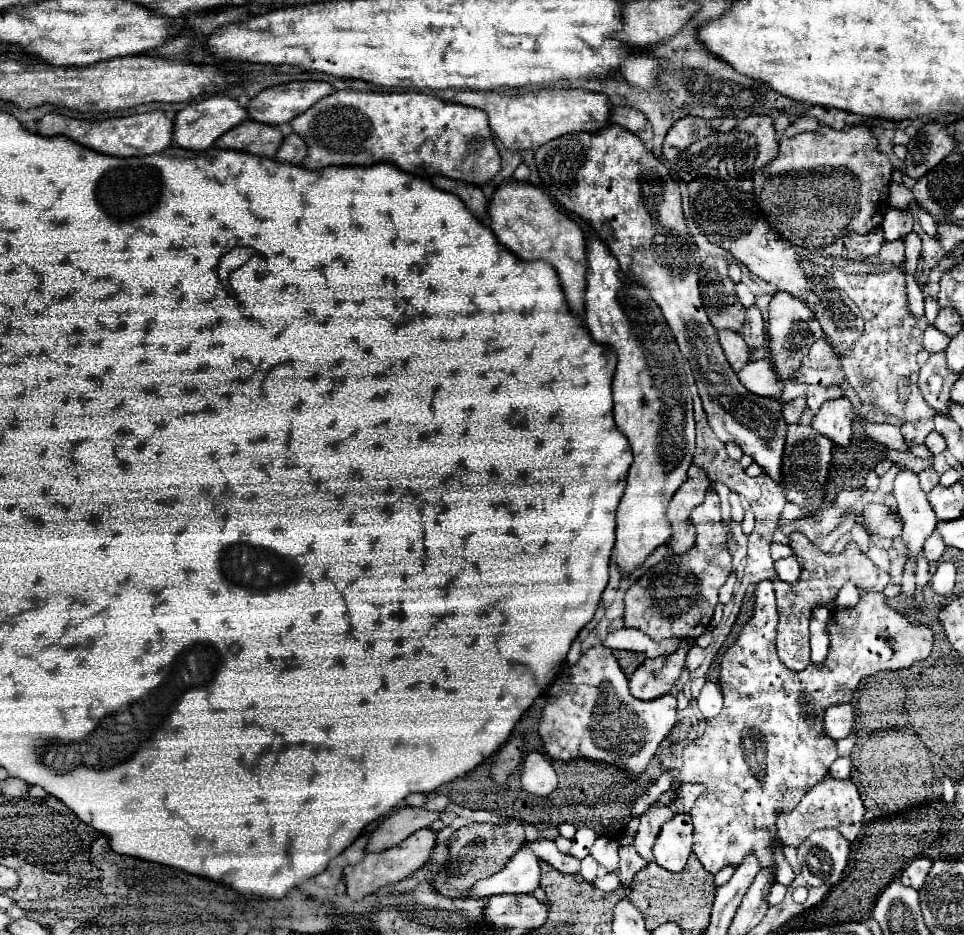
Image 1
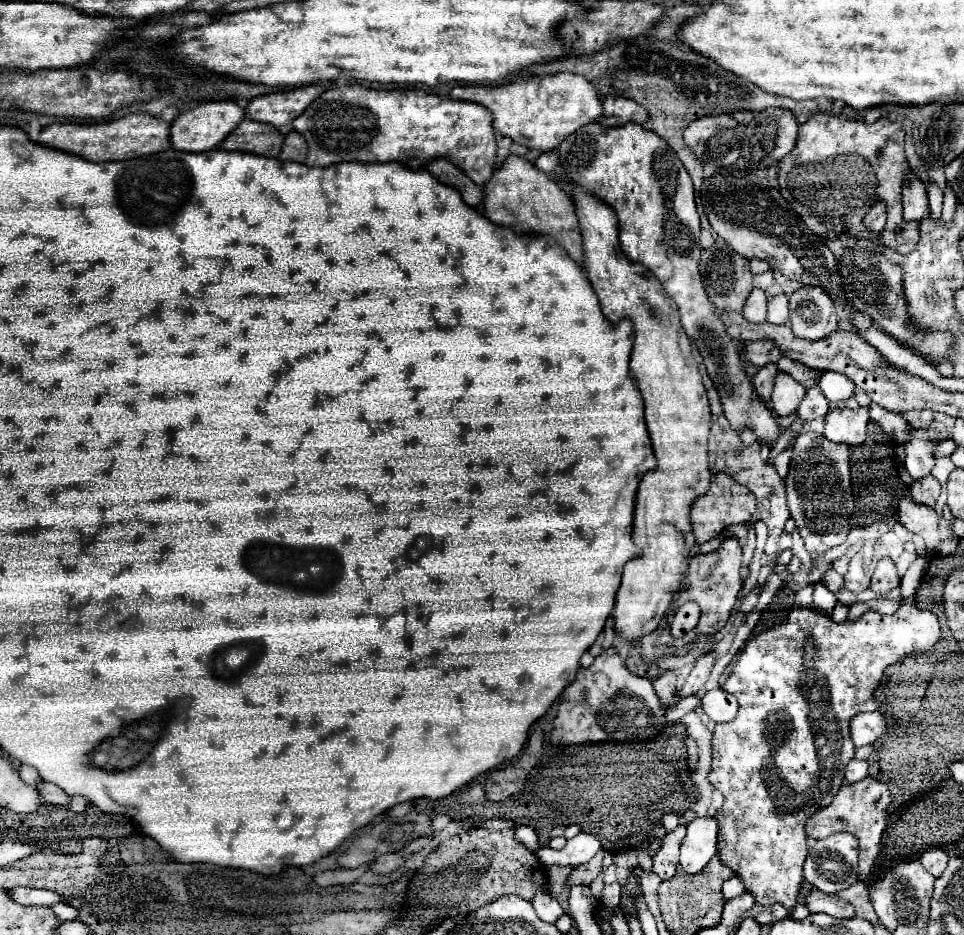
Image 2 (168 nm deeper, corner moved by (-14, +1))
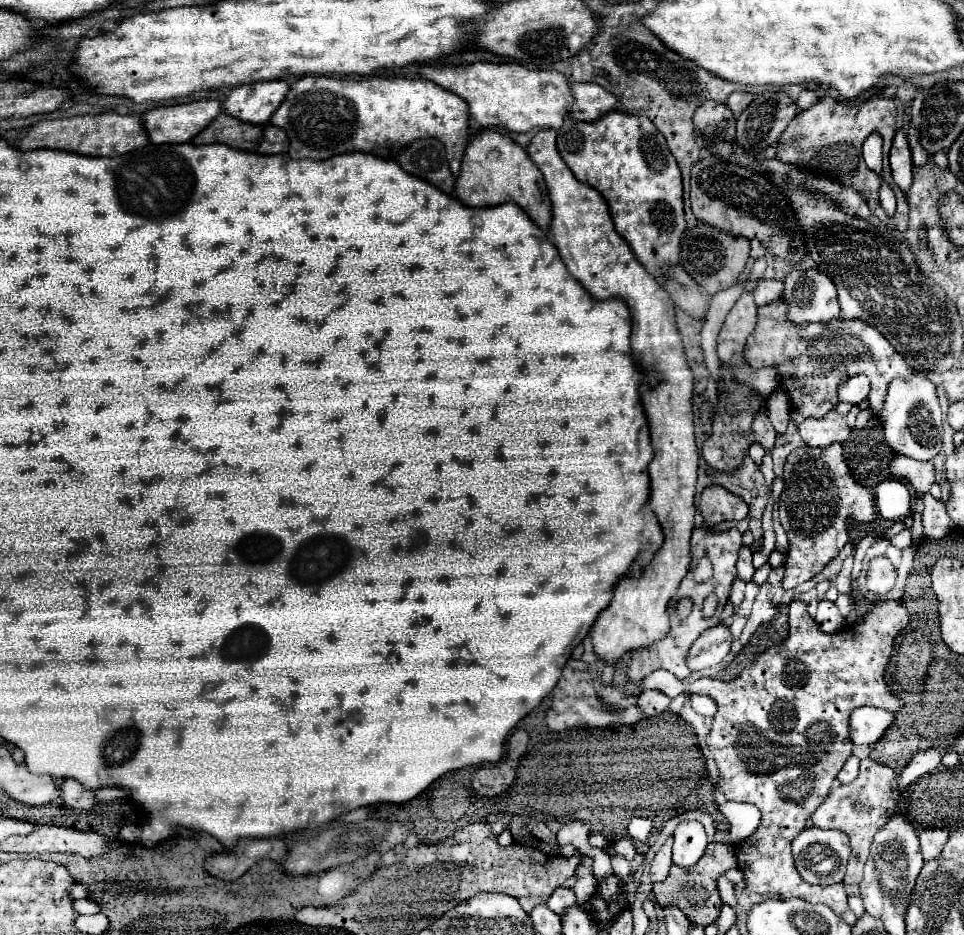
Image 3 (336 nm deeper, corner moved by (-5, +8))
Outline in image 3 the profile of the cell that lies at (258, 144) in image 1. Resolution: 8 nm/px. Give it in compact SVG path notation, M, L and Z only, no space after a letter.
M221 113L209 127L195 137L195 145L203 143L223 143L243 151L255 151L263 139L263 125L243 123L227 113Z

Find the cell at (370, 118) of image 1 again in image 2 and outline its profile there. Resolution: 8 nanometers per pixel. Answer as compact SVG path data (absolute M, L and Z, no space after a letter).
M360 84L324 90L300 114L292 128L308 142L306 166L330 166L338 162L400 162L408 168L424 168L432 158L444 156L476 184L486 184L496 168L496 138L492 114L484 106L442 98L428 92L388 92Z

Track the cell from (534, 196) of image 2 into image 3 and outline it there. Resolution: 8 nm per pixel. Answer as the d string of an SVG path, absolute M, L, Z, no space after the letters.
M481 131L471 139L463 157L461 175L455 183L455 195L469 207L493 207L515 201L545 233L551 227L551 199L545 189L543 173L521 145L495 131Z

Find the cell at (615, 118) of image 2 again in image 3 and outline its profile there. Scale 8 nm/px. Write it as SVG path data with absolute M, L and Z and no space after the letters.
M571 83L575 105L571 107L571 117L577 121L595 121L609 111L615 111L619 99L599 87L597 83Z

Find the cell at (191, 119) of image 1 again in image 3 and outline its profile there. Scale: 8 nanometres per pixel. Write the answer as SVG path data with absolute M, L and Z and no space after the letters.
M217 99L165 105L143 115L151 143L189 143L221 113Z

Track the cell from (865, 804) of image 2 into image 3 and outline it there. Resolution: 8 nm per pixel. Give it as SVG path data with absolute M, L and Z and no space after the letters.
M873 759L861 761L859 777L849 785L839 785L829 791L825 801L815 809L811 815L813 827L819 829L841 829L851 839L851 857L845 873L845 883L859 883L863 877L863 865L869 853L869 845L873 835L889 821L891 815L897 813L899 805L899 787L897 787L897 773L891 767L875 763Z

